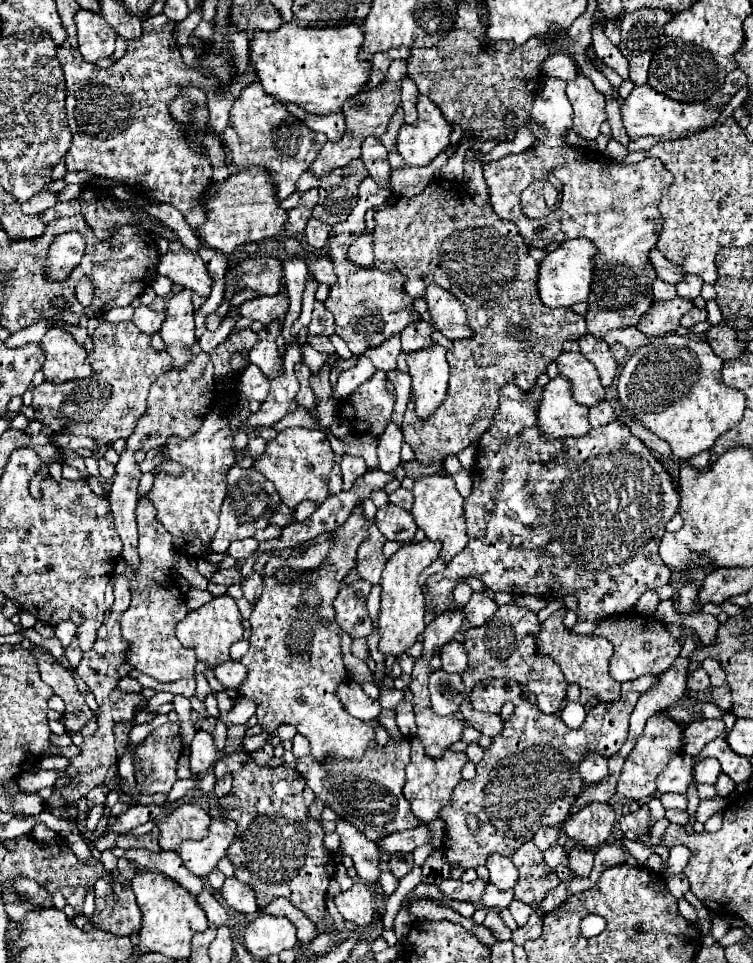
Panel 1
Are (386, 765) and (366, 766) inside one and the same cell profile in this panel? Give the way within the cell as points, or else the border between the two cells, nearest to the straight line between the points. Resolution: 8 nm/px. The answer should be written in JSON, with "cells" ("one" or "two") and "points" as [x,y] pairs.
{"cells":"one","points":[[378,776]]}

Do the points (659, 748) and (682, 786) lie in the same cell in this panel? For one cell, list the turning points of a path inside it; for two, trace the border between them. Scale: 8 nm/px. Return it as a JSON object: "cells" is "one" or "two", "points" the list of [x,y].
{"cells":"two","points":[[658,795],[658,776],[668,765],[668,762],[673,760],[673,757],[683,753]]}

